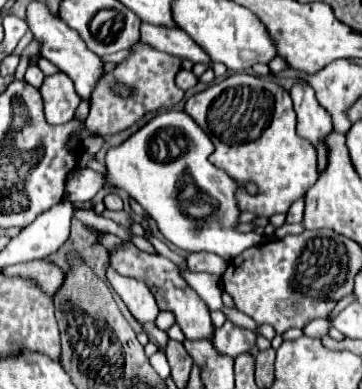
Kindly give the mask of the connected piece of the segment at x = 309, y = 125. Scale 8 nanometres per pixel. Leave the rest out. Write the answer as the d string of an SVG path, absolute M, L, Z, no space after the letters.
M297 80L291 88L291 98L293 98L293 108L297 114L297 132L305 140L311 140L311 144L317 148L319 156L319 172L323 166L327 166L327 156L325 156L325 146L323 138L329 134L331 128L331 116L319 106L313 88L305 80Z

